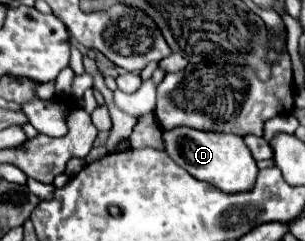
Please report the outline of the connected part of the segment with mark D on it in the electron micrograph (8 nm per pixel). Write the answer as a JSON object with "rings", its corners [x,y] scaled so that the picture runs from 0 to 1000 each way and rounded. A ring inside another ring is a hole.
{"rings":[[[574,527],[567,544],[541,544],[541,627],[554,635],[554,651],[574,660],[580,685],[613,701],[639,743],[679,751],[679,759],[705,768],[711,784],[725,784],[738,801],[823,793],[830,768],[836,768],[843,718],[849,718],[823,627],[797,593],[797,568],[777,568],[777,560],[725,560],[725,552],[698,552],[698,544],[646,544],[646,535],[626,535],[626,527]]]}

